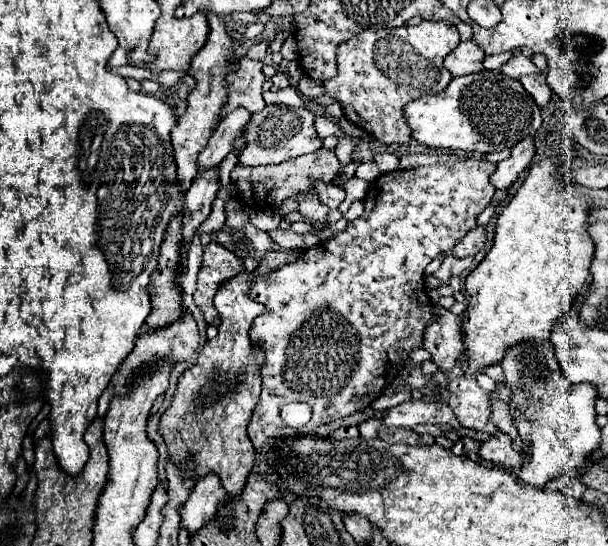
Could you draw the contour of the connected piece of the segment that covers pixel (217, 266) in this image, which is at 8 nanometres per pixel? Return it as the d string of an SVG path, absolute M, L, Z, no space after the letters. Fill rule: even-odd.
M209 242L205 246L203 264L197 274L197 288L193 300L201 308L207 324L211 326L221 324L221 318L213 306L213 296L225 280L237 276L239 272L243 272L243 262L233 252L229 252L217 242Z

